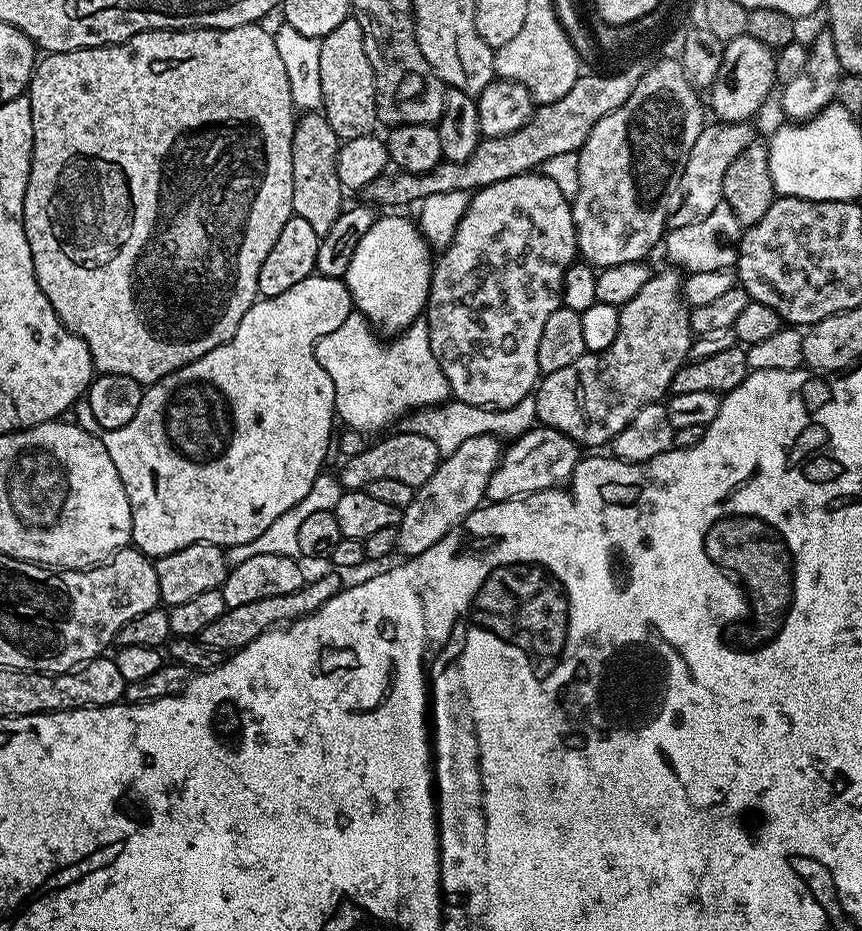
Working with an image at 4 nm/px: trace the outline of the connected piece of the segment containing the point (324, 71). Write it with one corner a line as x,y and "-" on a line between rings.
349,16
334,26
330,34
320,40
318,74
322,78
322,114
334,126
334,134
343,142
377,131
376,79
366,58
366,42
362,38
362,26
354,16

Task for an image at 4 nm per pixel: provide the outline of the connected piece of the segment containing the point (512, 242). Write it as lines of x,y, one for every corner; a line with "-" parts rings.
539,171
524,172
521,176
494,182
490,186
479,189
469,199
468,209
466,214
462,214
462,222
458,222
458,230
451,244
439,253
435,261
426,309
430,346
434,350
434,358
438,358
438,366
442,366
442,374
446,374
448,391
455,399
479,408
513,408
518,406
518,402
522,402
522,398
533,395
542,376
538,366
538,342
542,338
542,326
546,326
546,318
550,318
550,314
554,314
554,310
561,307
560,291
564,275
577,256
576,227
569,197
564,196
562,190
558,190
558,185
550,182
550,178
546,178

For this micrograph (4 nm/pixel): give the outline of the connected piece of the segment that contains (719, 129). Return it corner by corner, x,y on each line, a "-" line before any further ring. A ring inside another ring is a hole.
712,122
700,131
698,142
690,146
686,166
680,175
678,185
680,205
671,209
667,222
669,229
686,227
689,224
698,223
699,220
704,220
720,201
723,201
722,178
726,178
726,170
730,167
730,162
734,162
734,158
738,158
738,154
754,138
752,126
748,122
742,124

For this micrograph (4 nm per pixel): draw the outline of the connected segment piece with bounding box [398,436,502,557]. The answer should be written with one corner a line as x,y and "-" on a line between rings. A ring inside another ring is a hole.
479,436
462,442
454,454
441,459
438,470
430,474
430,478
422,487
412,493
412,501
402,509
398,531
400,533
399,551
405,557
422,554
422,550
430,550
434,542
438,542
454,526
468,517
474,509
485,503
488,494
490,474
494,474
500,462
502,444
495,436

